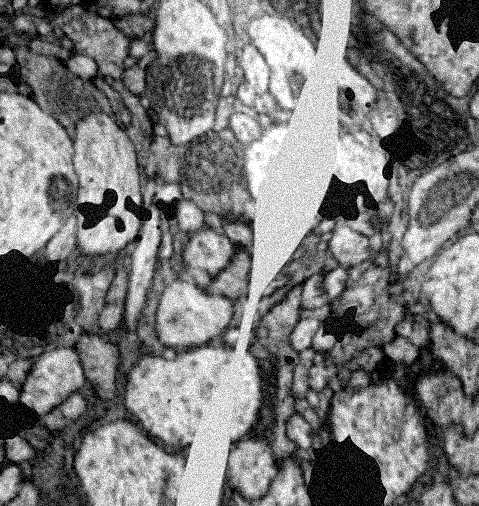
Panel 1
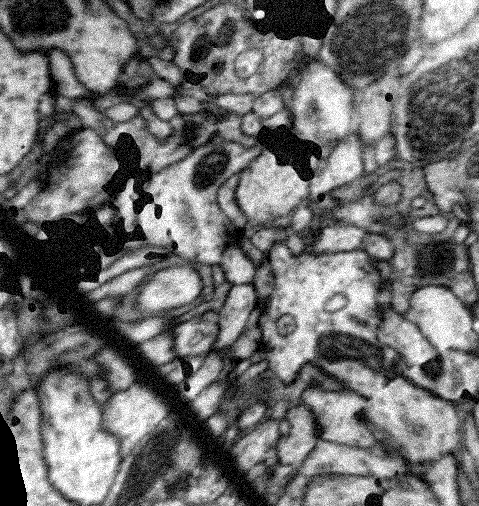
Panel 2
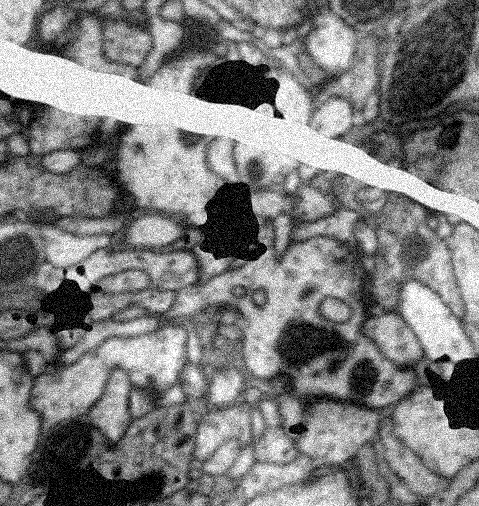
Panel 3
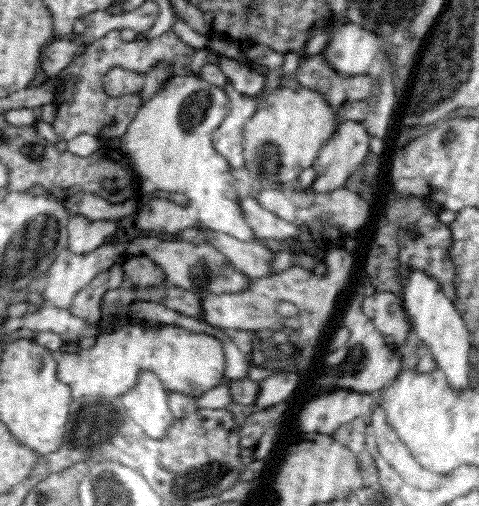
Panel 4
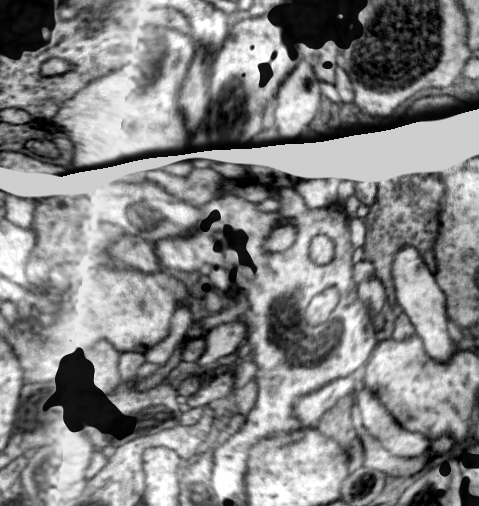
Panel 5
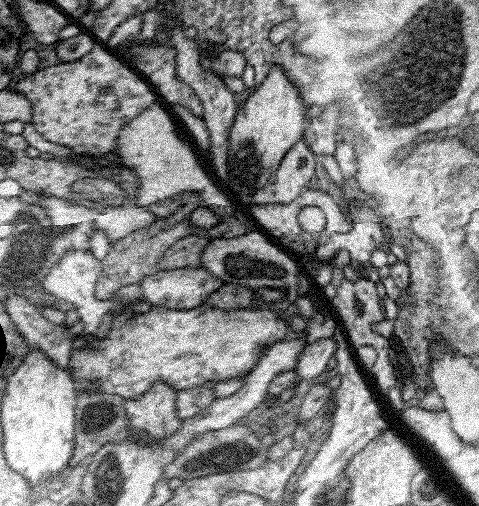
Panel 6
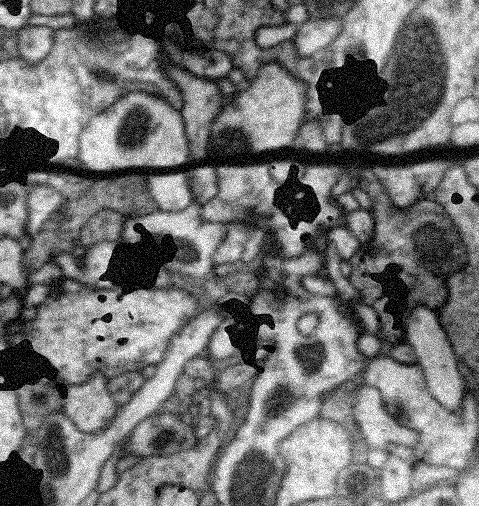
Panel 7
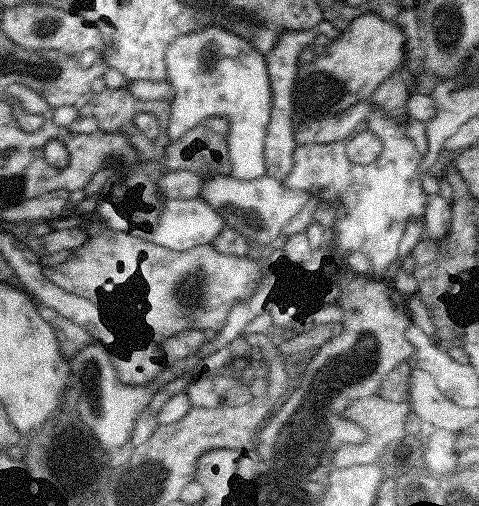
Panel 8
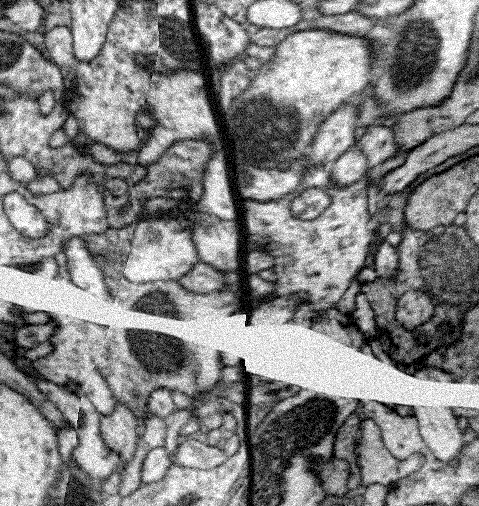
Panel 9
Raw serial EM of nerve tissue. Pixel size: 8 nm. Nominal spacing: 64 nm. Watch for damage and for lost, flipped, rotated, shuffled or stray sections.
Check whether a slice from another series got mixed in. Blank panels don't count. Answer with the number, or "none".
1

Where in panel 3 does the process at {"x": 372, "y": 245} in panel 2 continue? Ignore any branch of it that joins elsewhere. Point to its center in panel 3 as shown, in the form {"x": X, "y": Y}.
{"x": 368, "y": 243}

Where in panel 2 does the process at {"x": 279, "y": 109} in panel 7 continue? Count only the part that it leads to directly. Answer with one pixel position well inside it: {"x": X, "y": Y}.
{"x": 277, "y": 183}

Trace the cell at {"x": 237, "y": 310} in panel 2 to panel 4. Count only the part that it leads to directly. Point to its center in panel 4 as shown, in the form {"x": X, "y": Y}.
{"x": 251, "y": 260}

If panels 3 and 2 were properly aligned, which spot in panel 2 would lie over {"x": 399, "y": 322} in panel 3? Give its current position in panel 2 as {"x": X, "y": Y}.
{"x": 419, "y": 332}

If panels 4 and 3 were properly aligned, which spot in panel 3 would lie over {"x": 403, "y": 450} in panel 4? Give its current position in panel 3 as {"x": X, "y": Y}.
{"x": 414, "y": 459}

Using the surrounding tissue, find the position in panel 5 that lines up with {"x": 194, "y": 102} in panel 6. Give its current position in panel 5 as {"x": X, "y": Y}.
{"x": 179, "y": 23}

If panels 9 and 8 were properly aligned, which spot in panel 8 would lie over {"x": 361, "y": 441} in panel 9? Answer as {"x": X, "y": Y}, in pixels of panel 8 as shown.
{"x": 417, "y": 389}

